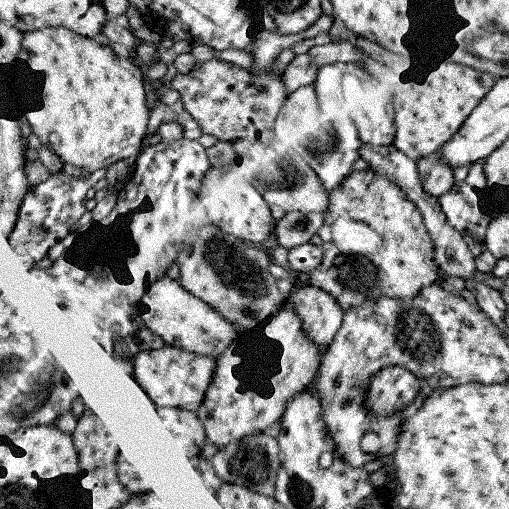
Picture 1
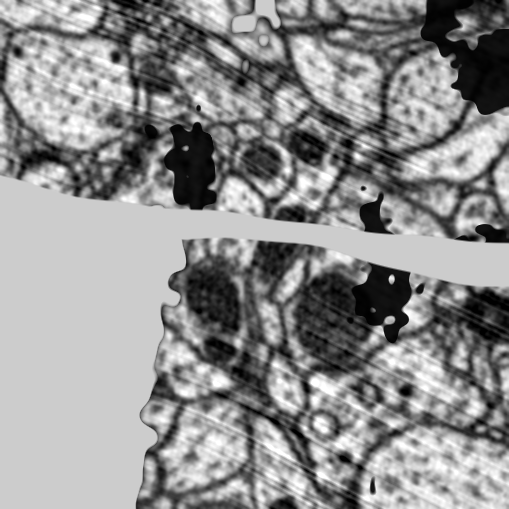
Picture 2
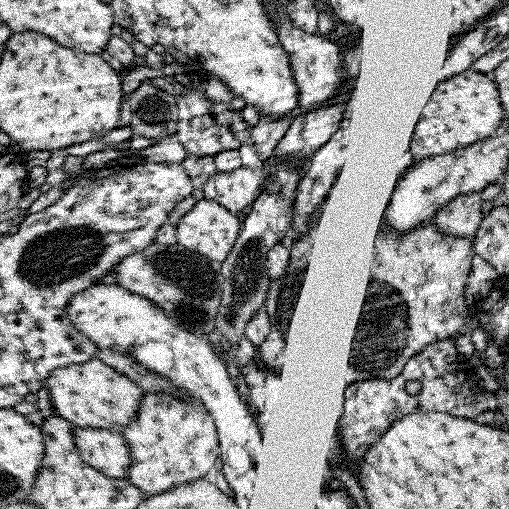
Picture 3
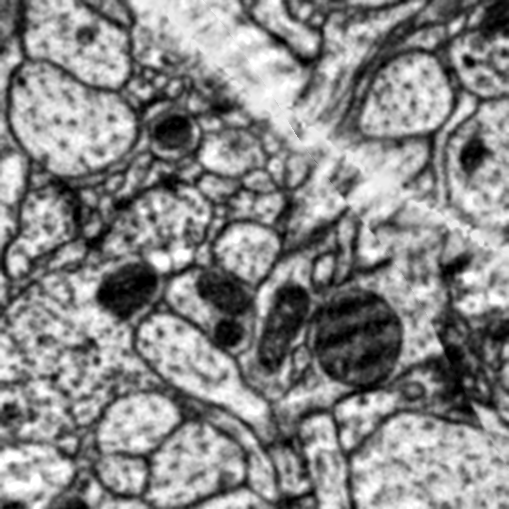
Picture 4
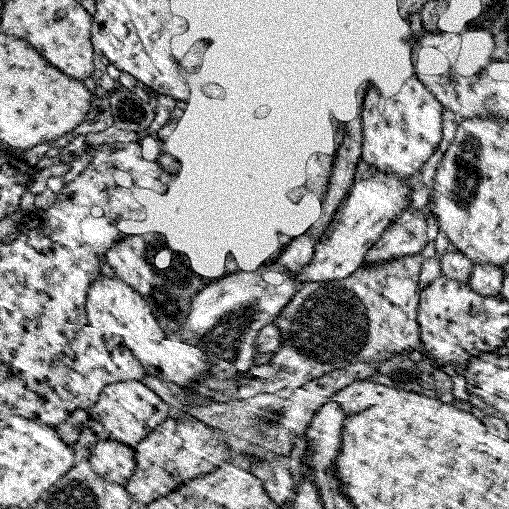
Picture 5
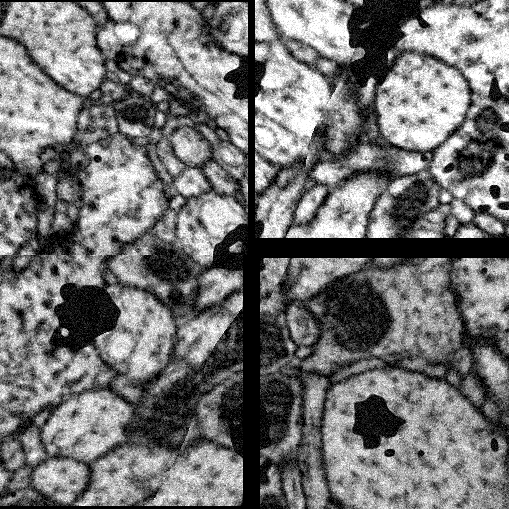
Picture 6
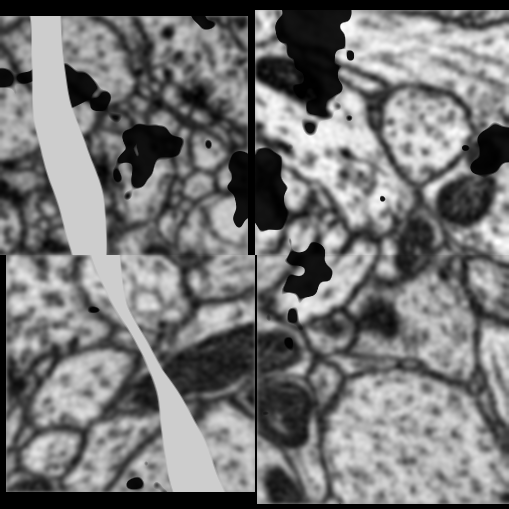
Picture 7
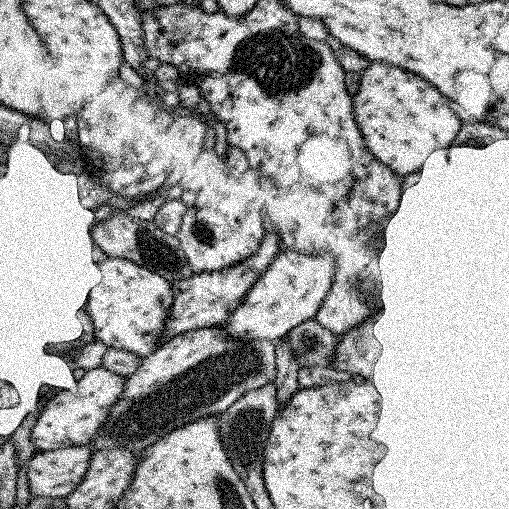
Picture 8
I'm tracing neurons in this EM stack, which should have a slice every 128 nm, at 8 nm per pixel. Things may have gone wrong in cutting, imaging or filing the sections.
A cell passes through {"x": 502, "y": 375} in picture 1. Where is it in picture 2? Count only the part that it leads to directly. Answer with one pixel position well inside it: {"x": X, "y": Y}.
{"x": 416, "y": 385}

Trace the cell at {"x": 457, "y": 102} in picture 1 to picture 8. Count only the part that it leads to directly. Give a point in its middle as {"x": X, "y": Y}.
{"x": 410, "y": 124}

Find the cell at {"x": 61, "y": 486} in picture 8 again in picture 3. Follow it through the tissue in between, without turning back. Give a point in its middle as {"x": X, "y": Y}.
{"x": 110, "y": 453}

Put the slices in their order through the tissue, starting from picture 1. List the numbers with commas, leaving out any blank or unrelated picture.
1, 2, 3, 4, 5, 6, 7, 8

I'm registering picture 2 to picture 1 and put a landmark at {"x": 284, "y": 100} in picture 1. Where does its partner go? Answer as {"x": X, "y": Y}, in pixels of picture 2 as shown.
{"x": 275, "y": 82}

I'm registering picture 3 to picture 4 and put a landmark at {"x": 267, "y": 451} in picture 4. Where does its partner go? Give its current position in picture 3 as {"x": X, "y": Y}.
{"x": 225, "y": 434}

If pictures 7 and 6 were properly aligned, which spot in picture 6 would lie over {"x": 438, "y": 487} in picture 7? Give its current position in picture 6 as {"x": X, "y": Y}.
{"x": 417, "y": 482}

